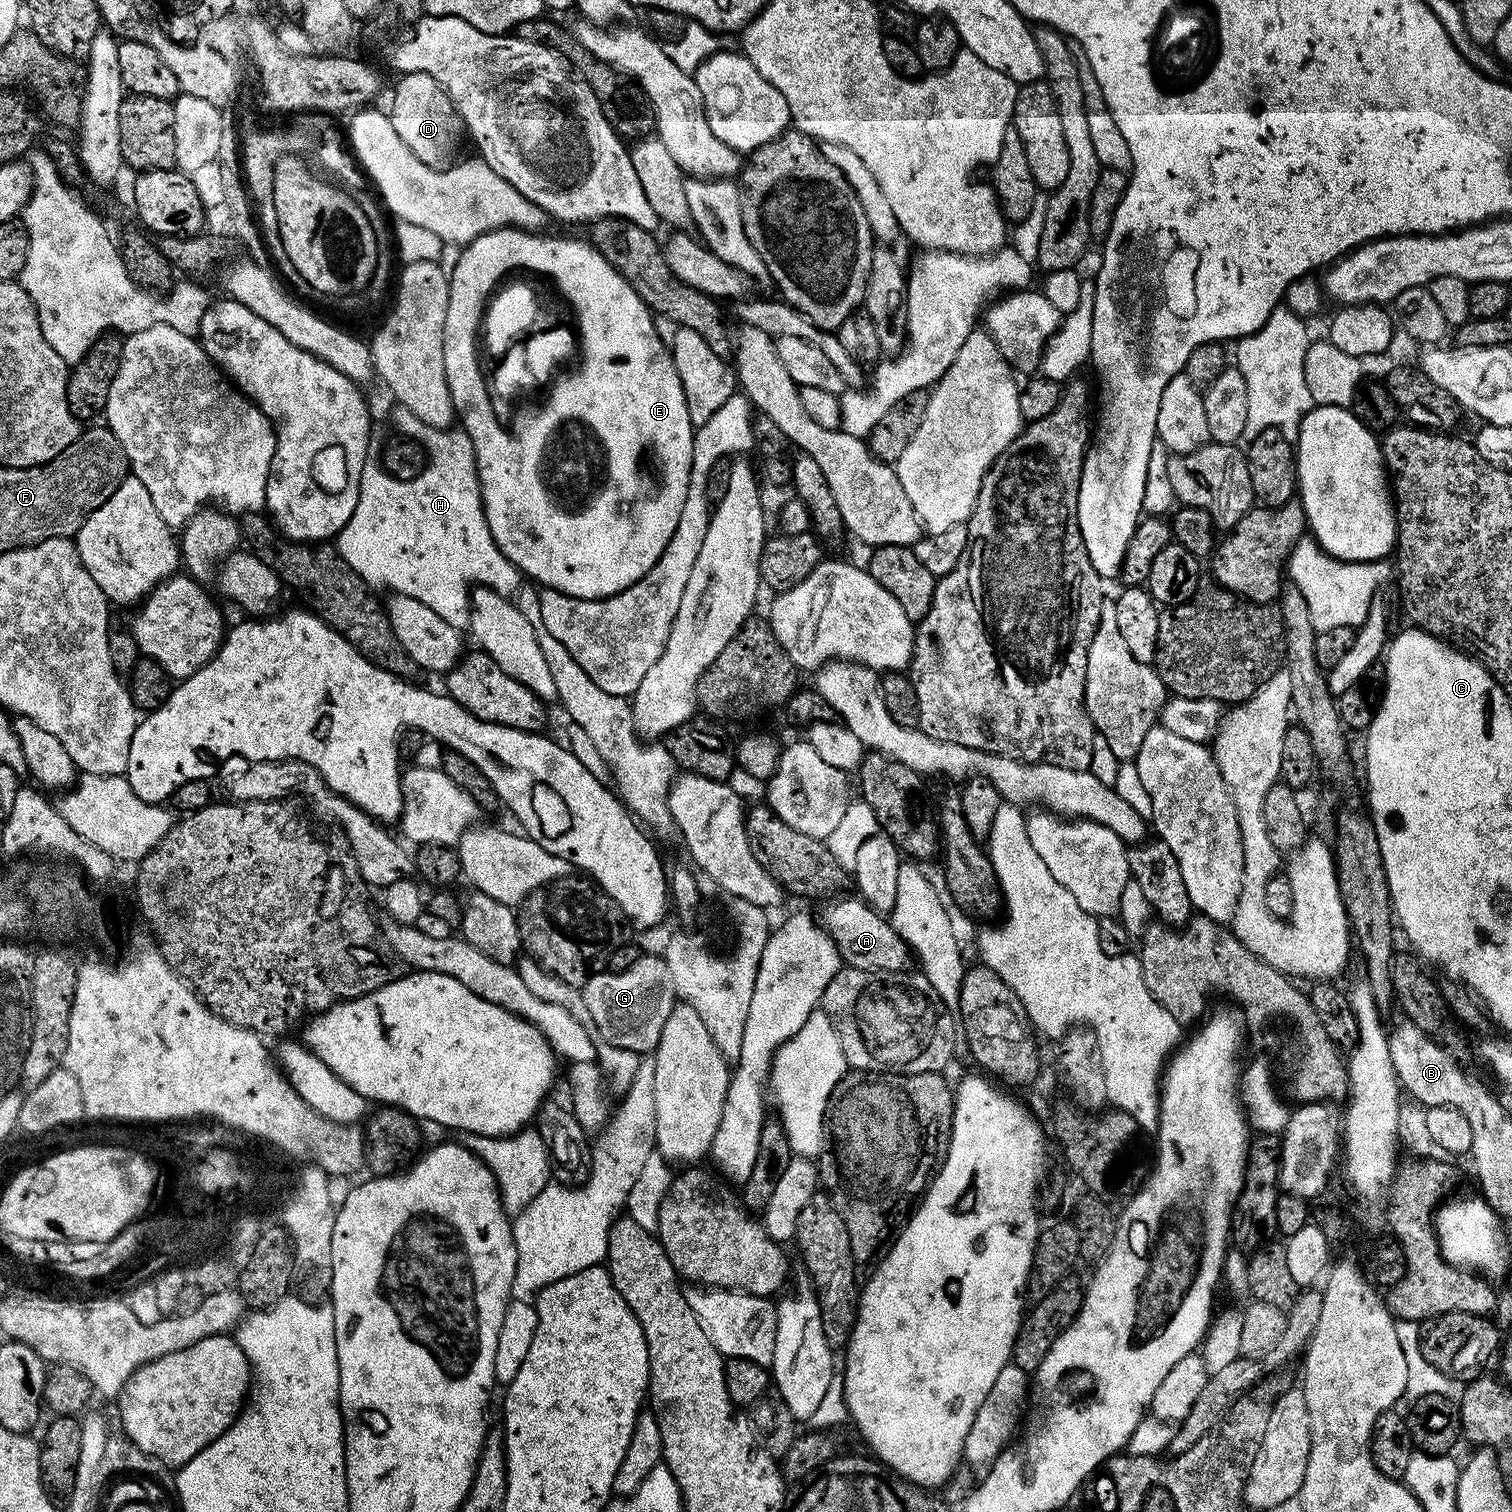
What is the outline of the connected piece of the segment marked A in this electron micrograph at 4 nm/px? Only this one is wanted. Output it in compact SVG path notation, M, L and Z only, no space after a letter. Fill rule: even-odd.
M836 898L833 899L831 902L825 903L828 904L824 908L824 920L822 916L822 924L823 927L827 928L828 932L832 936L832 941L835 942L835 944L838 946L838 950L840 951L840 959L843 961L847 967L850 968L857 968L858 970L866 970L867 972L873 973L873 972L887 972L889 974L899 974L905 969L909 967L908 964L908 956L910 960L910 949L908 947L908 944L906 941L904 941L903 938L900 937L900 935L892 929L891 923L881 913L875 912L873 908L868 907L867 904L864 903L863 899L855 898L856 900L840 900L844 898Z

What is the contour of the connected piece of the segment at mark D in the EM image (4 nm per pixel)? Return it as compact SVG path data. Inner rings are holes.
M409 72L399 79L390 109L394 130L398 130L398 138L402 138L406 146L410 146L418 162L426 162L426 166L444 172L457 163L456 151L460 148L460 132L462 136L462 121L452 99L441 84L430 78L430 74Z

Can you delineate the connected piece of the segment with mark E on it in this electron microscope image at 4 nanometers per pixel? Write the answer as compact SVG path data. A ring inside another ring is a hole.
M496 228L493 232L483 232L476 240L463 249L464 252L456 260L456 265L450 268L450 279L448 289L450 290L450 302L448 303L449 317L467 317L478 306L480 296L483 292L488 292L488 284L504 272L504 268L512 268L512 264L532 264L532 268L544 268L544 272L552 272L556 280L560 280L563 287L568 292L568 296L573 295L577 299L577 309L584 319L584 340L589 346L594 346L600 352L604 352L604 360L589 361L589 377L592 376L597 388L578 388L564 402L561 410L555 404L548 405L540 412L533 412L526 418L522 418L519 423L521 432L509 435L508 432L500 432L498 422L490 419L490 414L482 410L476 411L472 422L466 426L468 437L472 439L472 449L476 452L476 473L480 479L480 497L484 503L484 513L486 522L490 526L490 534L494 542L506 554L506 558L515 568L519 568L525 577L537 580L537 585L545 588L553 588L559 592L566 593L567 596L577 596L583 600L599 600L606 596L616 596L622 590L626 590L634 582L641 580L652 567L658 562L658 558L666 550L674 530L678 526L678 518L682 514L682 502L686 502L686 490L690 482L690 470L692 469L692 433L694 425L690 422L688 413L688 403L686 394L682 390L682 382L678 378L678 370L674 366L671 353L666 352L666 345L660 341L656 333L656 322L653 313L644 304L644 299L628 284L625 276L616 271L614 265L606 262L597 248L591 243L580 240L567 240L564 236L540 236L536 230L521 230L519 228ZM620 347L620 356L615 352L615 348ZM652 451L659 455L660 464L663 467L660 479L663 489L659 491L655 498L646 496L646 486L643 482L638 483L638 463L636 455L640 452Z

